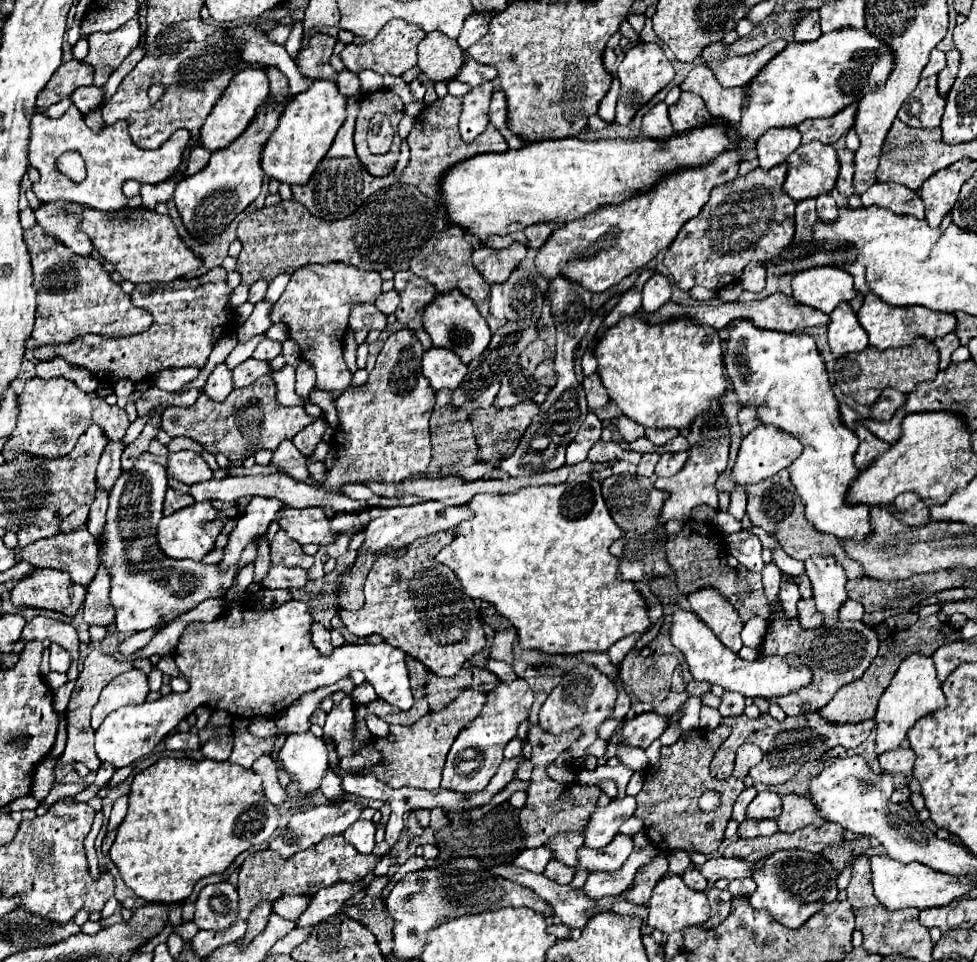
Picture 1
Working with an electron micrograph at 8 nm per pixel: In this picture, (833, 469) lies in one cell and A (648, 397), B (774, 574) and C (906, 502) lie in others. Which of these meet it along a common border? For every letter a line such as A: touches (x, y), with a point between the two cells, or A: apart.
A: touches (724, 359)
B: apart
C: apart

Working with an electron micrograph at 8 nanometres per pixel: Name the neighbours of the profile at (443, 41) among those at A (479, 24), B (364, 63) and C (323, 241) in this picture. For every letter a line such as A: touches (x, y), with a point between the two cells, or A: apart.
A: touches (460, 45)
B: touches (417, 48)
C: apart

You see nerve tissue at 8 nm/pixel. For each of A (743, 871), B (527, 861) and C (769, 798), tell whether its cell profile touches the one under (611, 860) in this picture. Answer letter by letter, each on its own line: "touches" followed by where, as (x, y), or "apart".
A: apart
B: apart
C: apart

